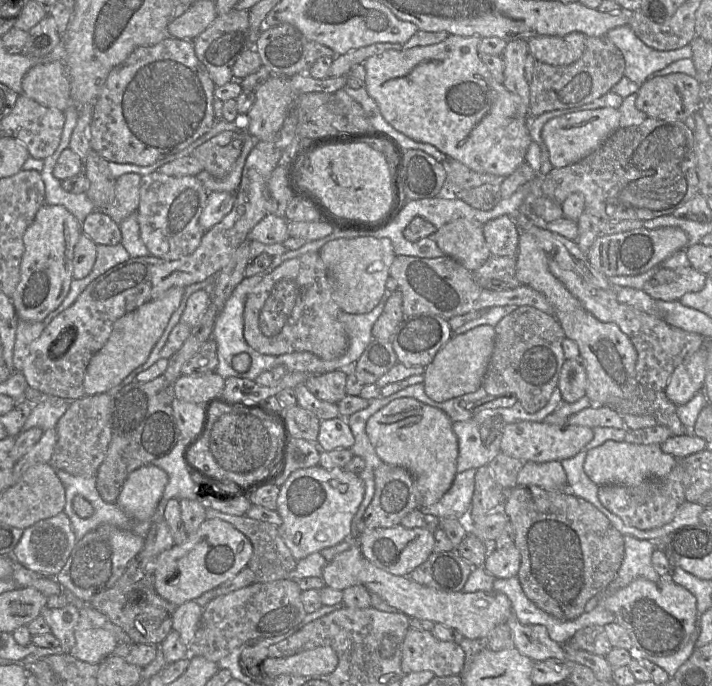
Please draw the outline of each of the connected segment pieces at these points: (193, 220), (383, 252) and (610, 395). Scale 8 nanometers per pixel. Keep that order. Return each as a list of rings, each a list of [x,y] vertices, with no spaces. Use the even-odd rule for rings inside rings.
[[[154,171],[150,174],[147,174],[141,177],[140,192],[139,192],[139,205],[136,211],[136,215],[137,215],[138,225],[139,225],[140,238],[145,244],[146,248],[148,249],[150,255],[155,256],[157,258],[164,259],[164,260],[172,261],[172,260],[178,260],[185,256],[188,256],[197,249],[197,247],[199,246],[201,242],[202,236],[205,232],[199,225],[199,218],[206,204],[207,195],[208,193],[205,191],[202,183],[196,178],[196,176],[174,177],[174,176],[165,175],[163,173],[160,173],[159,171]]]
[[[371,236],[339,238],[327,242],[319,254],[327,269],[333,300],[341,311],[365,314],[379,304],[396,257],[390,239]]]
[[[520,231],[516,254],[515,277],[523,284],[543,294],[553,305],[556,319],[565,336],[575,341],[580,356],[585,360],[587,373],[586,397],[591,407],[617,408],[621,401],[636,395],[639,382],[636,376],[637,351],[629,337],[611,322],[602,322],[588,312],[567,288],[550,272],[549,255],[537,244],[532,235]]]

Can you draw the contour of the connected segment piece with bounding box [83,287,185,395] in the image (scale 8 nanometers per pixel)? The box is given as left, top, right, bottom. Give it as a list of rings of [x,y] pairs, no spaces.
[[[172,287],[114,322],[106,343],[91,357],[86,367],[83,380],[85,395],[109,391],[147,360],[152,348],[163,334],[171,315],[179,307],[184,292],[183,287]]]

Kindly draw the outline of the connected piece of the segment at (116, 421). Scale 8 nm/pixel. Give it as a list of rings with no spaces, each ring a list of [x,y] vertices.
[[[209,300],[206,312],[198,324],[190,329],[181,348],[168,359],[167,368],[161,375],[145,382],[133,380],[111,397],[111,440],[96,473],[96,488],[105,502],[116,503],[121,488],[132,471],[166,456],[175,447],[179,439],[179,429],[172,410],[174,385],[182,375],[182,366],[211,338],[216,316],[216,308]]]

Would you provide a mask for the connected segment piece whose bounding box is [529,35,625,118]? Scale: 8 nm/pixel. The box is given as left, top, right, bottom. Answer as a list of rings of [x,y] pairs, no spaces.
[[[586,37],[582,56],[566,66],[553,66],[536,61],[533,66],[532,80],[529,83],[530,118],[545,112],[566,109],[590,103],[611,92],[624,76],[625,61],[621,51],[608,37]]]

